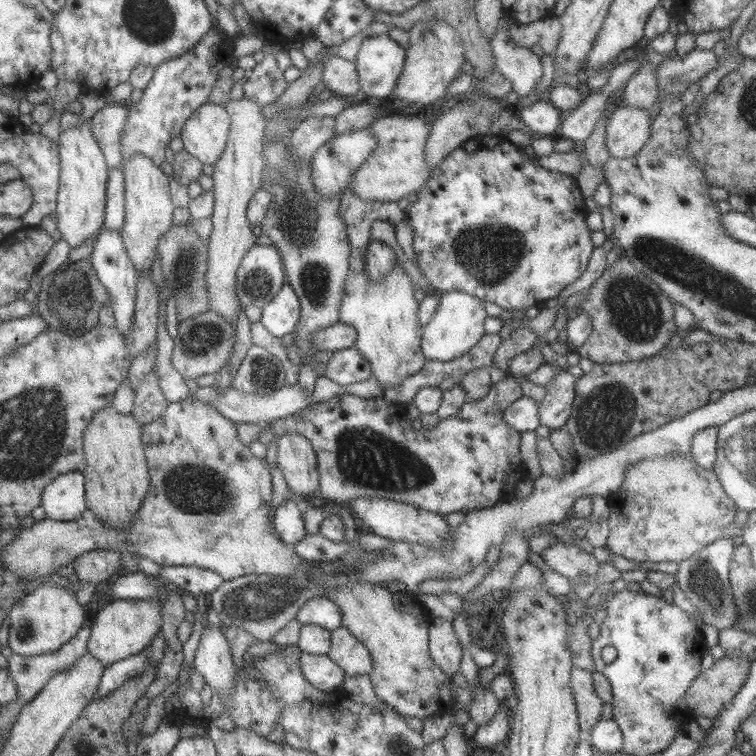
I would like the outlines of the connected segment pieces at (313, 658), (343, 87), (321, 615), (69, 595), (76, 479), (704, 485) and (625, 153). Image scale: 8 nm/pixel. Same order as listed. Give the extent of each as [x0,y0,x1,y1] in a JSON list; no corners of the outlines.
[[300,651,346,692],[322,54,361,96],[297,596,343,630],[7,581,84,656],[42,471,87,521],[606,456,743,564],[606,103,651,158]]

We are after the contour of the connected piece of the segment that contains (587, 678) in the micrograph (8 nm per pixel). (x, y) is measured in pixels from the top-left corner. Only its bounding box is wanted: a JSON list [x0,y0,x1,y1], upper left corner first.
[571,667,603,732]

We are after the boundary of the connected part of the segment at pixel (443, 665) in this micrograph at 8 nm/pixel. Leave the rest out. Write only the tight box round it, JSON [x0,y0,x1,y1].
[429,617,464,677]

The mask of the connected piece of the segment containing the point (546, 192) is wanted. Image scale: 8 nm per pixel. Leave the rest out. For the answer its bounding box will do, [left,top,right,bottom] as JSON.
[404,133,594,312]

